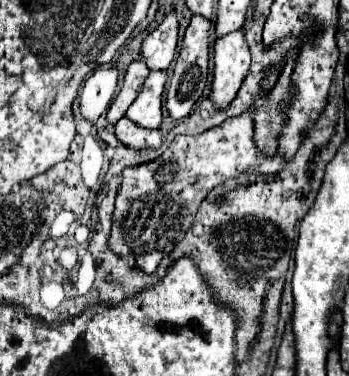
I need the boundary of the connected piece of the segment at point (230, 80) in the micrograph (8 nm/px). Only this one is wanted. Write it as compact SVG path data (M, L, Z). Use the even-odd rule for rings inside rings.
M237 30L223 38L215 40L213 46L213 82L211 82L211 100L217 110L225 110L237 96L251 64L249 46L245 32Z

